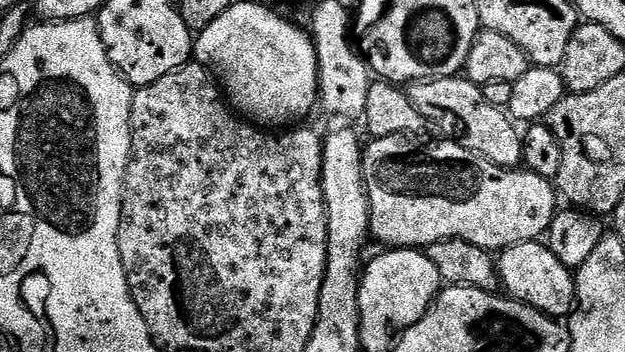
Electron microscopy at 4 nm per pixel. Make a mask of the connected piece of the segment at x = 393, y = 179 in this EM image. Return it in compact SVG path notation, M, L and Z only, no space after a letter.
M408 135L404 136L379 136L370 139L364 145L363 155L361 158L361 175L365 178L365 193L369 195L369 218L371 221L371 232L375 237L385 243L385 246L396 246L399 248L416 248L424 249L430 244L434 244L439 240L446 238L460 238L471 242L475 246L486 250L504 250L512 246L512 244L522 244L524 240L540 241L542 237L549 231L552 226L554 213L558 211L559 196L555 191L554 185L548 180L544 180L539 174L526 170L524 167L501 168L494 160L483 158L479 154L475 154L471 150L467 150L463 146L456 144L454 140L437 138L434 144L425 144L422 148L416 148L412 144Z

